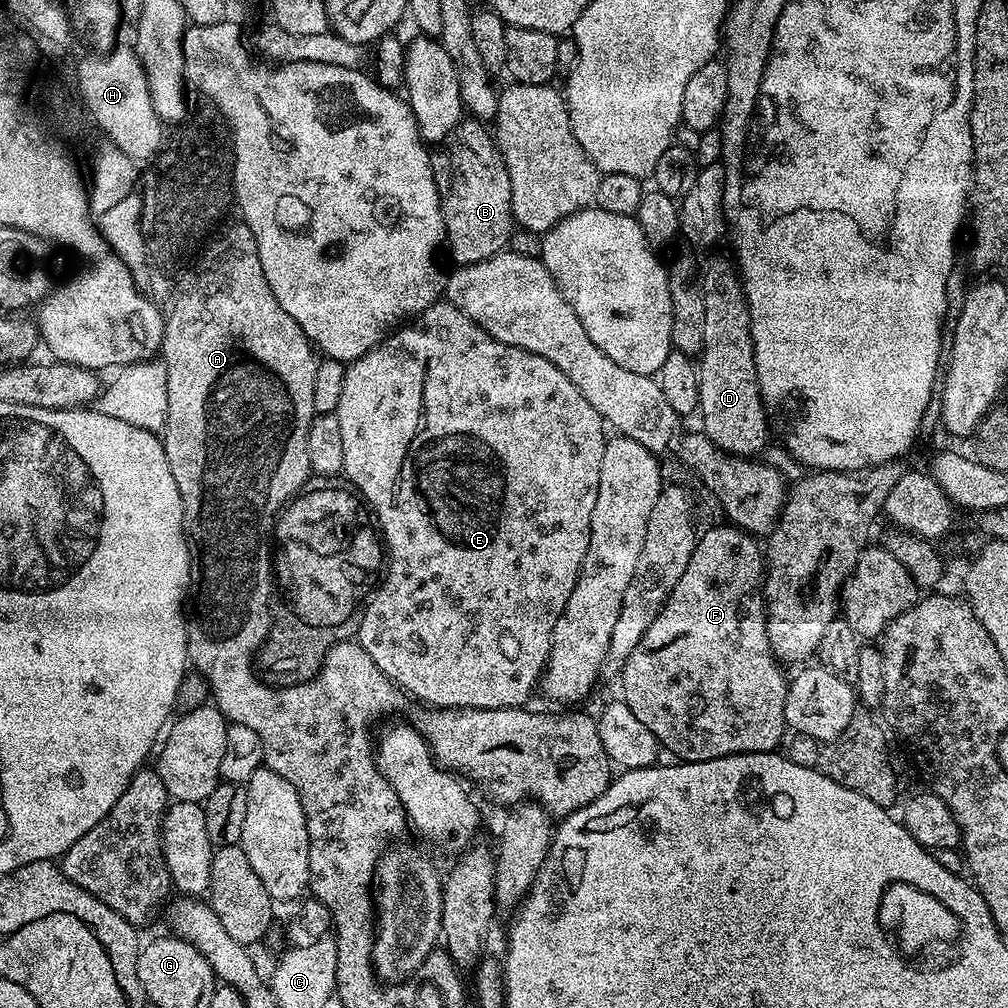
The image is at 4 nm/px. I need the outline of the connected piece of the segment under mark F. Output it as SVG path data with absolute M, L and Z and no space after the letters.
M723 522L717 528L708 528L699 533L696 541L696 549L690 558L690 566L686 566L686 574L678 578L678 586L670 594L670 598L662 606L658 618L650 622L650 630L642 634L642 642L634 646L634 654L624 663L624 669L619 672L620 688L624 691L622 703L630 706L634 718L654 734L654 738L660 743L661 749L673 752L675 759L680 762L706 762L714 758L726 758L737 756L743 752L770 752L779 749L780 739L786 733L784 715L786 714L786 694L788 693L789 677L784 676L781 661L772 654L770 638L768 637L768 614L762 595L764 583L764 570L766 556L758 545L757 537L747 533L742 528L737 528L731 523Z

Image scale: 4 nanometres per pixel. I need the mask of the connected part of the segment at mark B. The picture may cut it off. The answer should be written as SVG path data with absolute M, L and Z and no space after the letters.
M461 119L448 140L450 190L441 201L445 241L457 265L473 264L503 251L514 231L509 172L491 131L481 121Z

